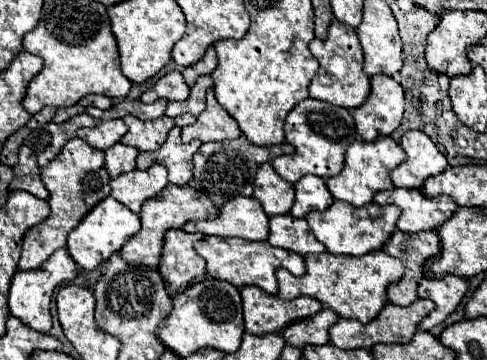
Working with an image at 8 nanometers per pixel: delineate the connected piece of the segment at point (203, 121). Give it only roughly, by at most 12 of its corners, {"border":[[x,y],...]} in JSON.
{"border":[[207,91],[207,107],[183,143],[237,139],[241,129]]}

